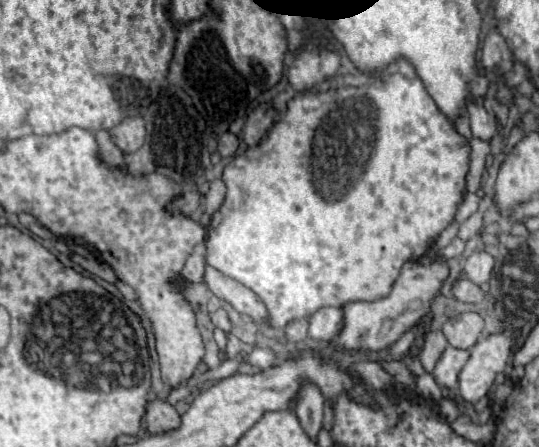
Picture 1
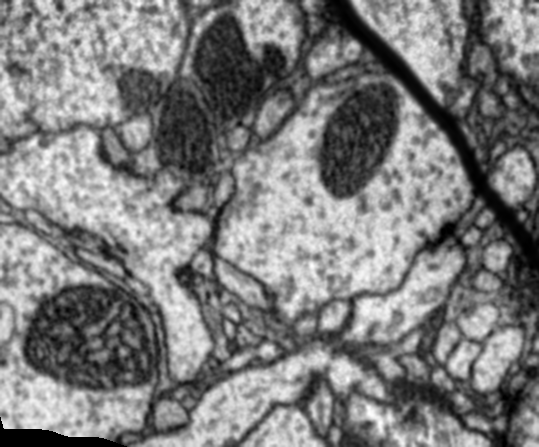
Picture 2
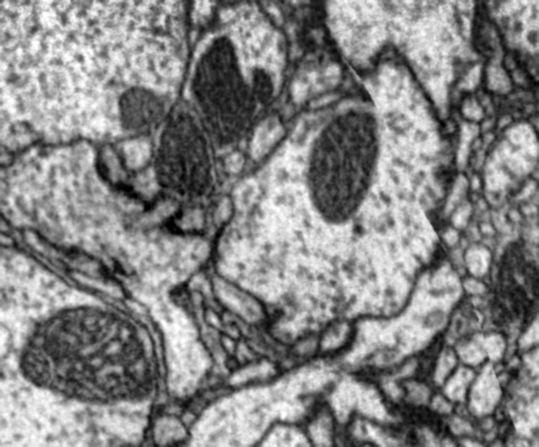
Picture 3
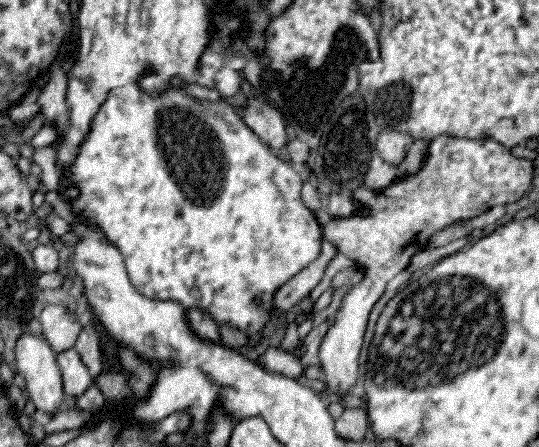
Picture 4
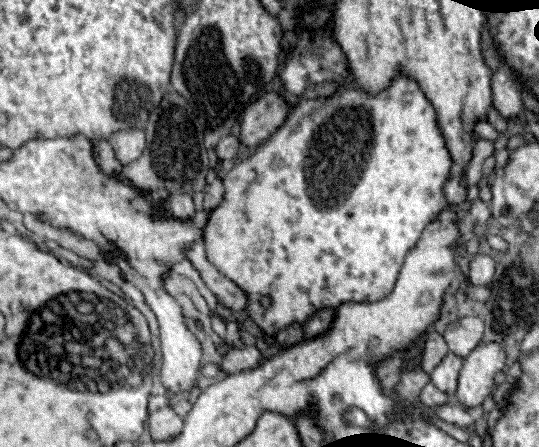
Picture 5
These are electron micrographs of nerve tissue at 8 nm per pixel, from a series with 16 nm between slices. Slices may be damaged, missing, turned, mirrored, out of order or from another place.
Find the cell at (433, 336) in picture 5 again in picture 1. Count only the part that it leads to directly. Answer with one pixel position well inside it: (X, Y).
(435, 346)

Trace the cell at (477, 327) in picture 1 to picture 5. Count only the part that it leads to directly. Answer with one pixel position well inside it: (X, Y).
(463, 336)

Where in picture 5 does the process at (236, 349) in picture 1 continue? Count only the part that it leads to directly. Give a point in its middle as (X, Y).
(233, 339)

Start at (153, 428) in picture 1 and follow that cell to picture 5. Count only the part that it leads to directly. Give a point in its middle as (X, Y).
(164, 424)

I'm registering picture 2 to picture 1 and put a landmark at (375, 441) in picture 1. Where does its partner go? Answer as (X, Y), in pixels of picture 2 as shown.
(386, 434)

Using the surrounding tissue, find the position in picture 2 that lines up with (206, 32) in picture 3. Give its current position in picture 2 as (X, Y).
(207, 8)

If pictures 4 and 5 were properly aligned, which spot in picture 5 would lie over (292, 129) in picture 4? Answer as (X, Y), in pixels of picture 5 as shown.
(234, 125)

